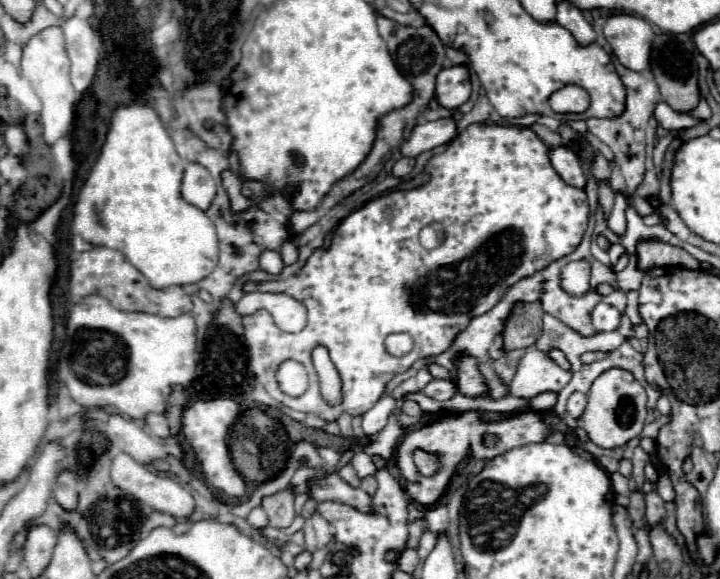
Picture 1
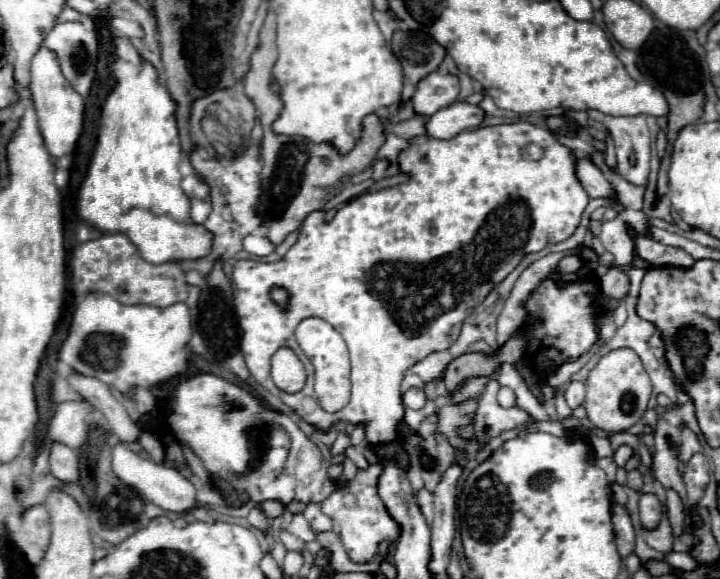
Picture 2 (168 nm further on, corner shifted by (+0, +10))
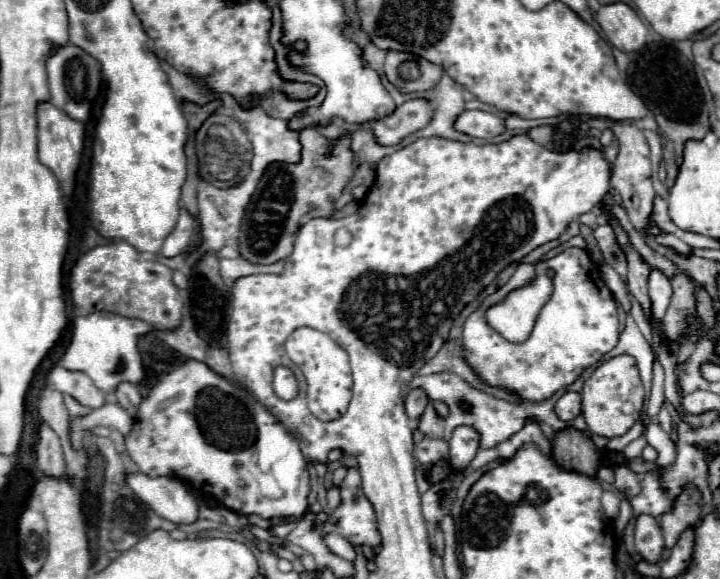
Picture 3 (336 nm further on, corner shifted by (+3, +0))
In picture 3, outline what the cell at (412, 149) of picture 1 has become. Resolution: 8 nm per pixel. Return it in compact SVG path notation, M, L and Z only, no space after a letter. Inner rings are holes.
M465 110L455 120L455 130L469 134L473 138L493 138L505 130L503 118L497 114L481 112L481 110Z

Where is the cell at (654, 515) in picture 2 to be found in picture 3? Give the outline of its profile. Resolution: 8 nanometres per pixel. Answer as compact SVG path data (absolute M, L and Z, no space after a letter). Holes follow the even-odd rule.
M637 516L635 522L635 546L647 562L659 562L663 552L663 534L657 518Z

